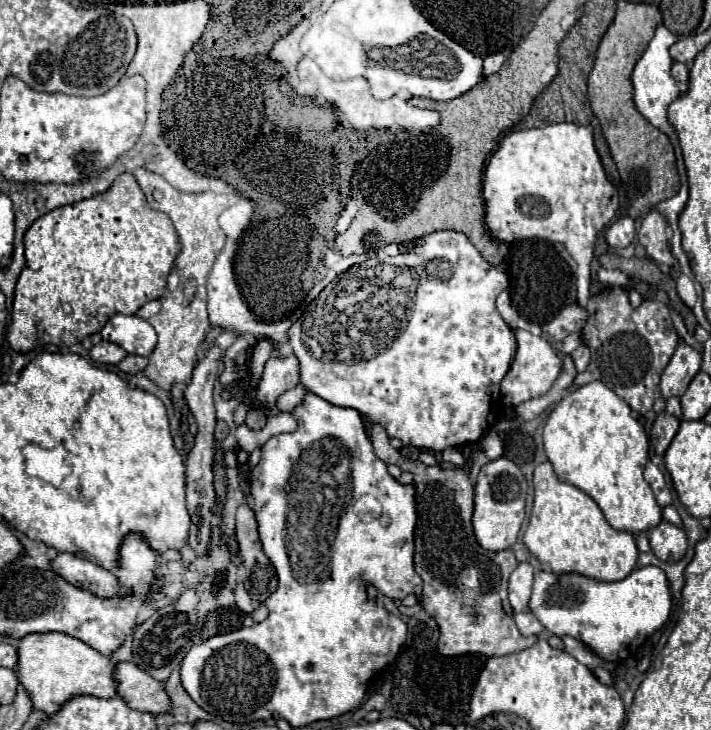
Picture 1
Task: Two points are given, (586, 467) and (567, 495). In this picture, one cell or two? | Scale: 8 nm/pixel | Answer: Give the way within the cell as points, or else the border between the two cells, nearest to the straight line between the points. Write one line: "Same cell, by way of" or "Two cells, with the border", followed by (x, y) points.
Two cells, with the border (548, 461), (553, 465), (553, 470), (559, 482), (571, 484), (571, 486), (579, 488), (579, 490), (593, 498), (612, 527)

